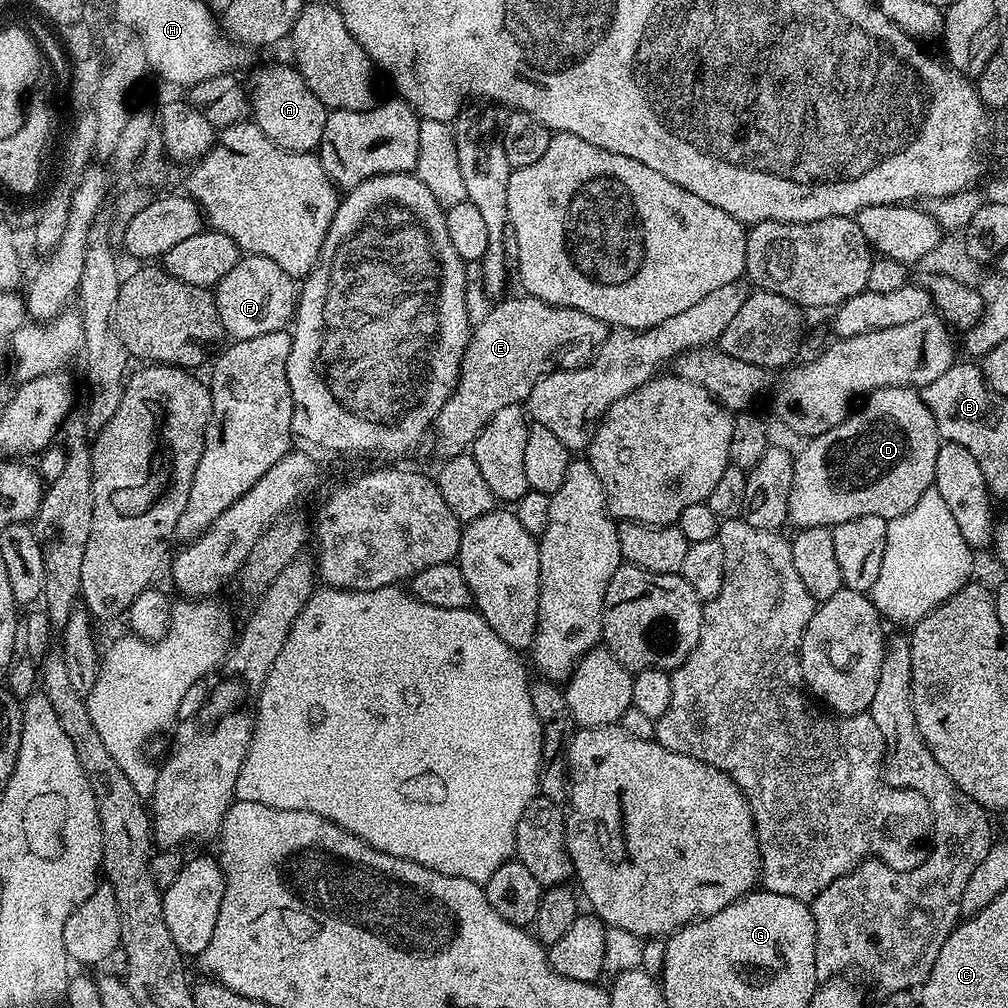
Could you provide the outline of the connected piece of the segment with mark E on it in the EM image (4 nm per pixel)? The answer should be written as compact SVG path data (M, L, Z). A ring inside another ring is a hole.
M527 294L519 295L496 302L501 304L494 305L489 312L487 309L471 329L460 363L456 389L450 394L450 398L446 398L442 410L436 415L434 436L436 432L436 452L440 458L458 456L471 449L476 435L488 425L490 418L494 418L498 410L506 410L506 406L511 404L523 405L530 390L534 390L542 376L584 367L608 336L609 325L603 324L598 318L590 318L590 314L582 314L582 310L547 304Z

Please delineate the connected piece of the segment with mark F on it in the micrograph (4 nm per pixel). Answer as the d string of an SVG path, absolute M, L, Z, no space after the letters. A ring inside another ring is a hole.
M241 255L240 261L216 284L214 289L216 305L218 306L218 318L222 322L225 333L233 341L246 338L258 338L258 334L270 334L271 332L283 332L293 323L296 315L296 302L298 299L298 284L293 276L286 274L278 262L270 262L270 258L261 256Z

